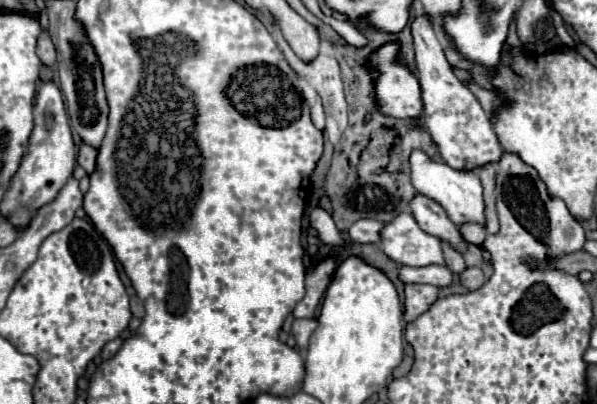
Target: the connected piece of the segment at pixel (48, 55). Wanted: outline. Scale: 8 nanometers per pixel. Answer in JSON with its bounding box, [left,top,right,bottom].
[37,30,55,66]

